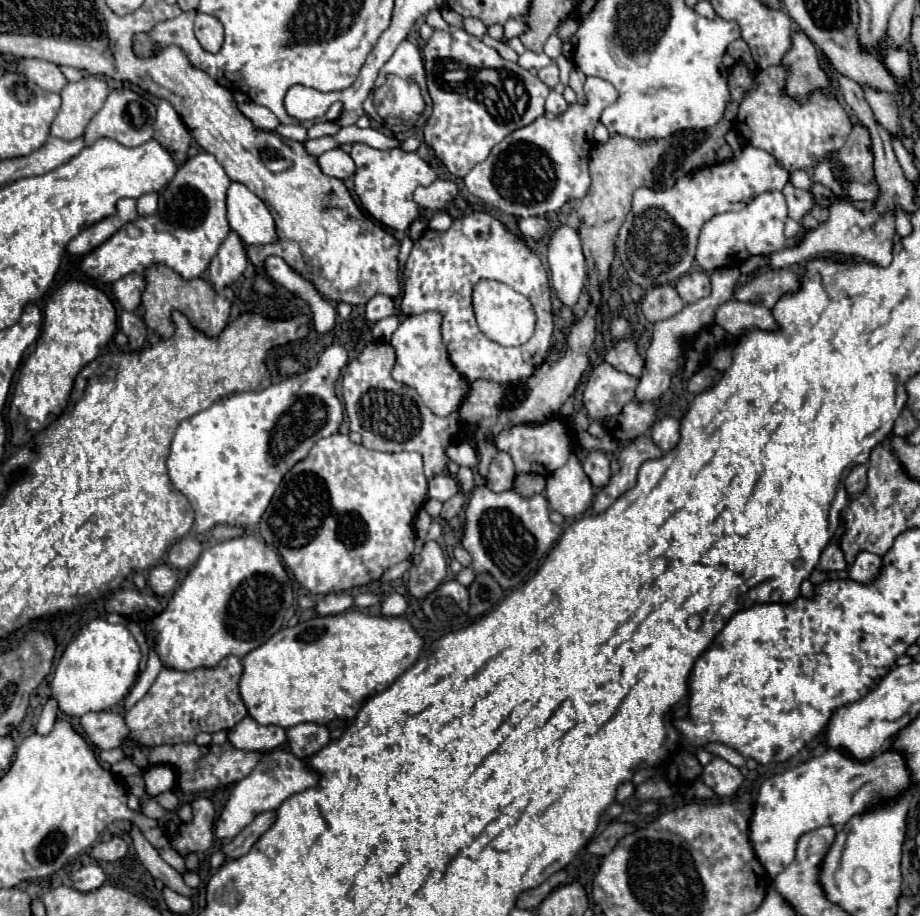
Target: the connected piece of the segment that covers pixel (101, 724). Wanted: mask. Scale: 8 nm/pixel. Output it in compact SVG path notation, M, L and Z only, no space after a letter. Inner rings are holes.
M112 711L86 713L80 717L80 727L88 735L90 743L98 749L120 747L124 737L128 737L124 717Z

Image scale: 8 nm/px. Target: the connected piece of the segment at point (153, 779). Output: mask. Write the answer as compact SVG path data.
M150 765L144 771L146 791L150 795L158 795L164 791L170 791L176 785L176 773L170 765Z

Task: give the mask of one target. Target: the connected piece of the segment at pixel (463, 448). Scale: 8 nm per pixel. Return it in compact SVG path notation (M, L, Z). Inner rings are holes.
M460 441L460 443L450 443L448 447L446 447L446 455L448 455L448 459L450 461L454 461L454 463L458 463L458 465L466 465L466 467L476 467L476 463L478 463L478 455L476 455L476 451L474 451L474 447L470 447L468 443L464 443L464 441Z

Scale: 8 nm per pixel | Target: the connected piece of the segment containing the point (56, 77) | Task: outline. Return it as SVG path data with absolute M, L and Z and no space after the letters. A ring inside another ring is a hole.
M22 59L18 63L18 71L22 71L28 79L38 83L44 91L52 91L52 93L60 93L68 83L60 67L44 59Z

